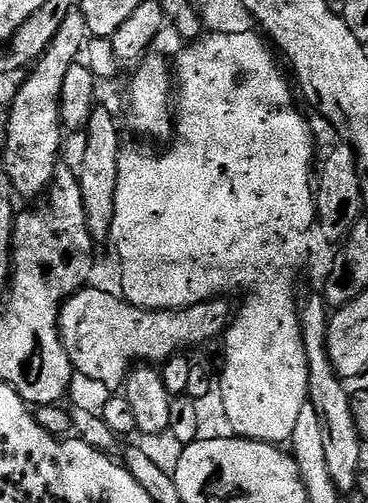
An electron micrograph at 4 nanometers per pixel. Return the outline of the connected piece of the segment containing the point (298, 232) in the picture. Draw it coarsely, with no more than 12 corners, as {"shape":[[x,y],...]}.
{"shape":[[255,31],[176,60],[173,148],[121,151],[135,308],[245,292],[239,439],[309,403],[312,128]]}

